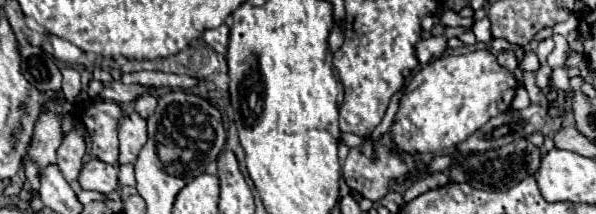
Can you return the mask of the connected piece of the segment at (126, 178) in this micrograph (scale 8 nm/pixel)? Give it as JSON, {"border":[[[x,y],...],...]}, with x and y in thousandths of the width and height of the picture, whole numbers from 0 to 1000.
{"border":[[[211,766],[200,780],[198,841],[201,869],[215,869],[228,879],[228,841],[225,818],[225,771]]]}

